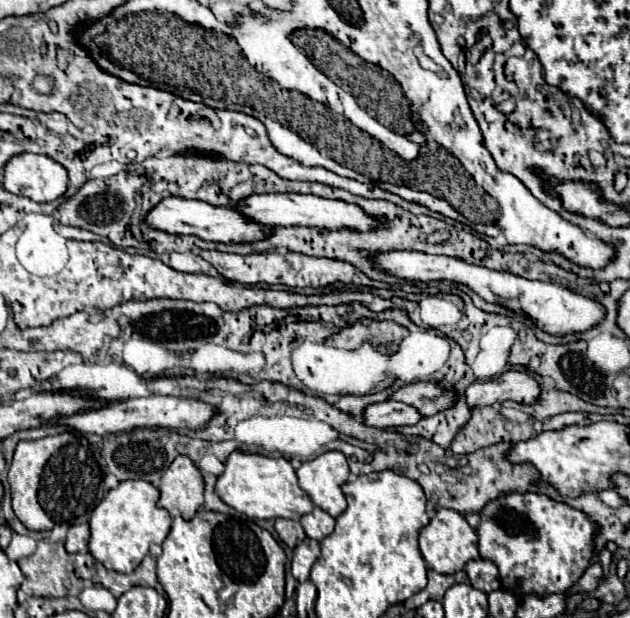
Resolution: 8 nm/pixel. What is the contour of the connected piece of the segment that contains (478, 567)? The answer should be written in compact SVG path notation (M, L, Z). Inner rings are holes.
M483 558L471 560L465 566L465 572L469 576L471 586L485 592L485 594L501 588L501 582L499 582L499 576L497 576L497 566L491 560L483 560Z

